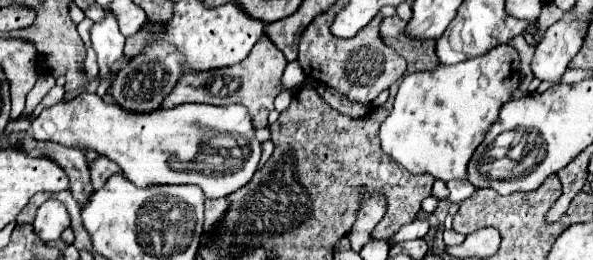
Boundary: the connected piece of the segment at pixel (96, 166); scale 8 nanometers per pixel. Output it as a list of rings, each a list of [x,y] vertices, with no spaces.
[[[98,156],[96,160],[90,162],[90,178],[94,188],[102,186],[102,182],[106,182],[106,178],[110,178],[110,174],[116,174],[116,172],[120,172],[120,168],[106,156]]]

